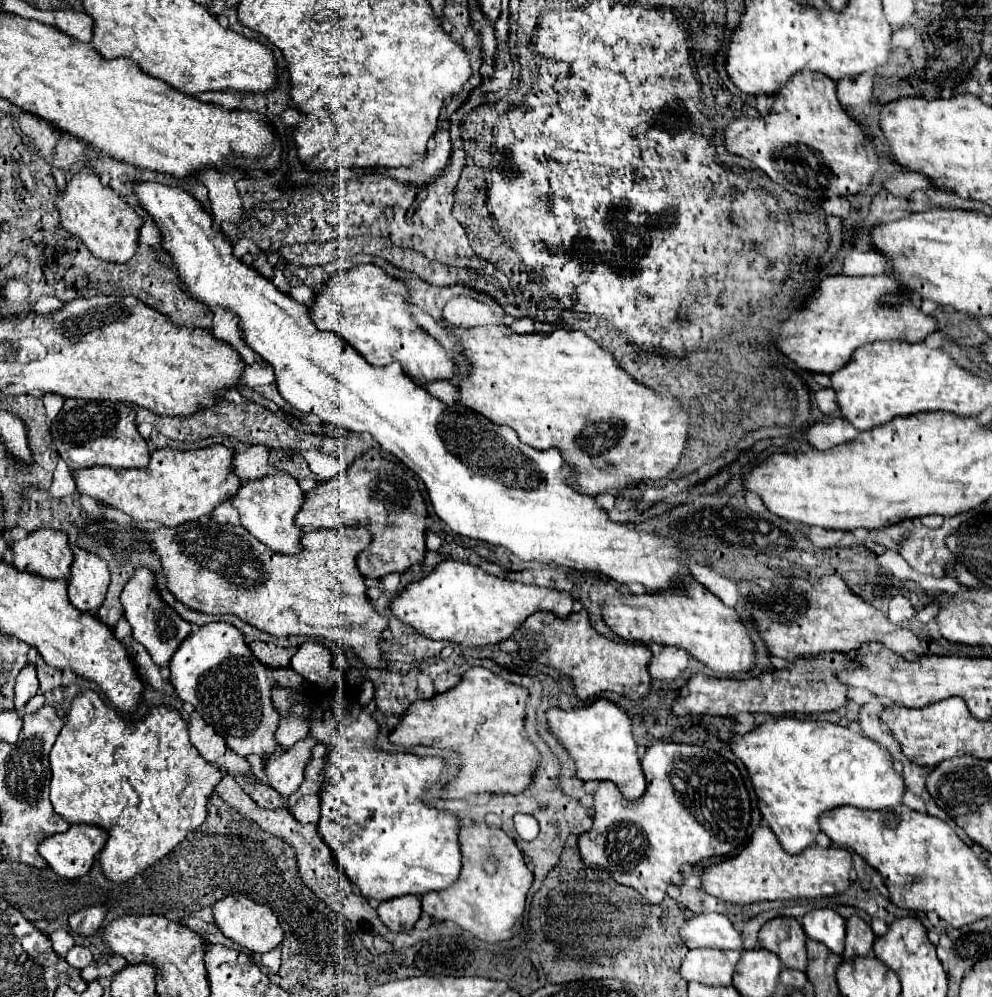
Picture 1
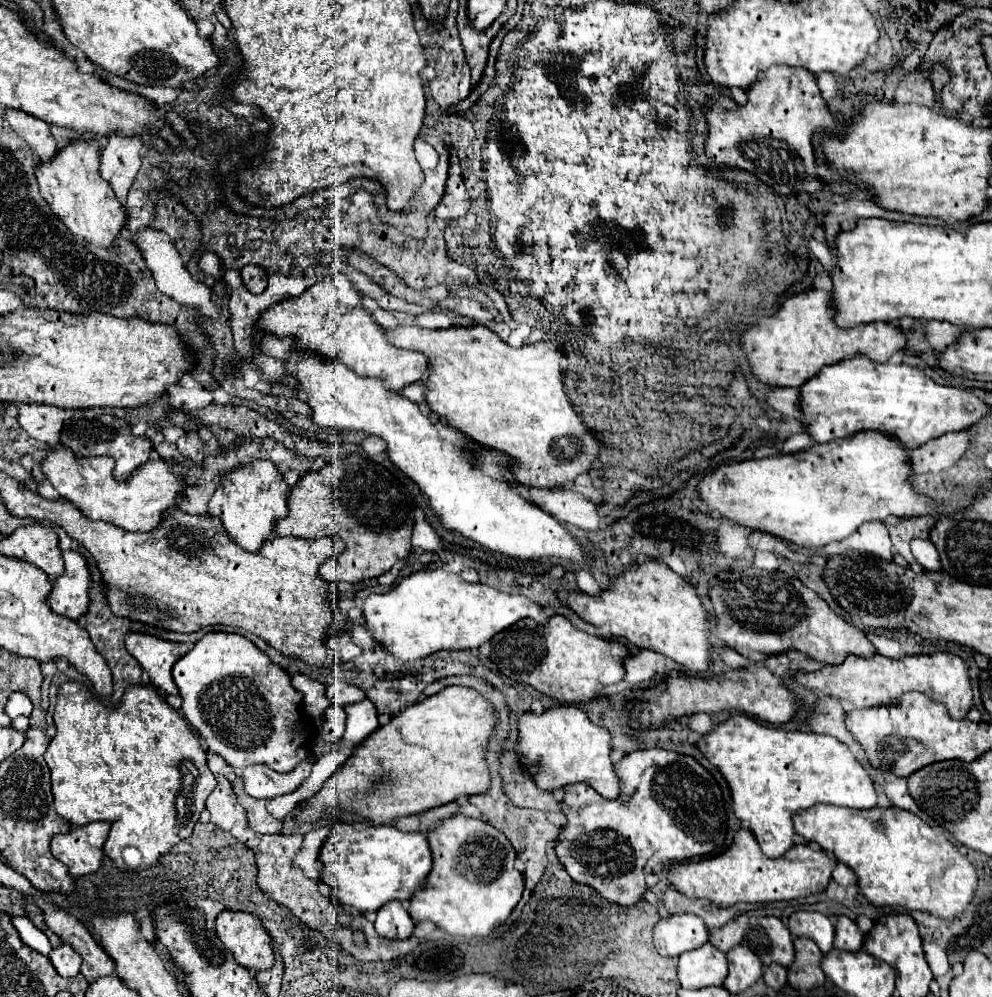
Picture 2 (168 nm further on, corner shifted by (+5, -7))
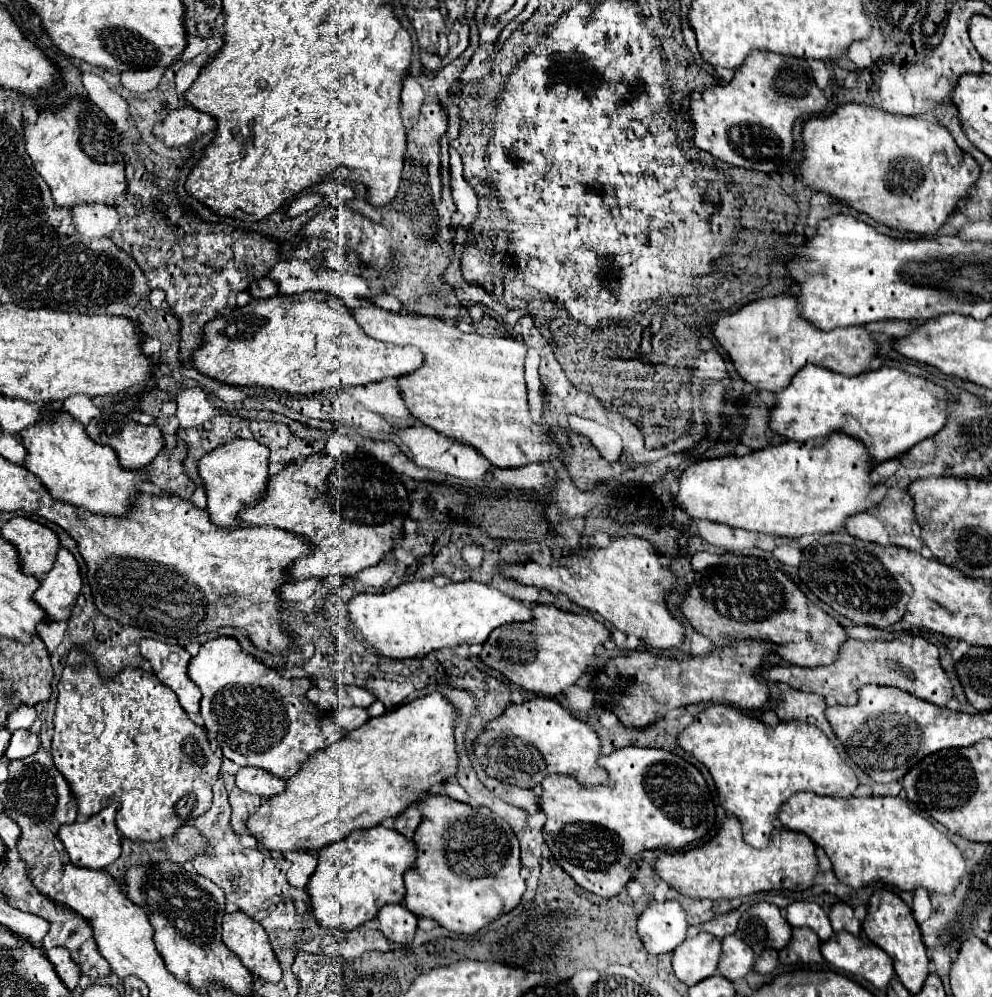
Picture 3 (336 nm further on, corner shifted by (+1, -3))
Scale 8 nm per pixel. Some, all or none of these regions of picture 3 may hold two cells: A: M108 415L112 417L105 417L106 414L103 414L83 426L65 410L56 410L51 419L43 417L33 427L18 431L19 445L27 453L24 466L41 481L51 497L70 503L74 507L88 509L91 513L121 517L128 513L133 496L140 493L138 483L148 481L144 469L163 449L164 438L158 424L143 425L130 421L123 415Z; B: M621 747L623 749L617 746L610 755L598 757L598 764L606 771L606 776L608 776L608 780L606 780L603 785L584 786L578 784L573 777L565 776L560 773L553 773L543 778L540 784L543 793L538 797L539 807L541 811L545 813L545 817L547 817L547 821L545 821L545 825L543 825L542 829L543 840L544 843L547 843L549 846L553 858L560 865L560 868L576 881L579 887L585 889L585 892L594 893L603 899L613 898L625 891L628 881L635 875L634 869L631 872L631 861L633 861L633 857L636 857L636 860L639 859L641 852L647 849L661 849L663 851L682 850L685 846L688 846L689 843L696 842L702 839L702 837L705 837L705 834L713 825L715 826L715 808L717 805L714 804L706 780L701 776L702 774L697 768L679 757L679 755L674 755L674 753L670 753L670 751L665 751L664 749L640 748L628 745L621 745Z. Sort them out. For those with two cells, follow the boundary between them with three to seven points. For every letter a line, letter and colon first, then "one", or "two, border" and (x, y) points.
A: two, border (85, 426), (85, 432), (90, 438), (109, 446), (113, 450), (122, 468), (143, 470)
B: one

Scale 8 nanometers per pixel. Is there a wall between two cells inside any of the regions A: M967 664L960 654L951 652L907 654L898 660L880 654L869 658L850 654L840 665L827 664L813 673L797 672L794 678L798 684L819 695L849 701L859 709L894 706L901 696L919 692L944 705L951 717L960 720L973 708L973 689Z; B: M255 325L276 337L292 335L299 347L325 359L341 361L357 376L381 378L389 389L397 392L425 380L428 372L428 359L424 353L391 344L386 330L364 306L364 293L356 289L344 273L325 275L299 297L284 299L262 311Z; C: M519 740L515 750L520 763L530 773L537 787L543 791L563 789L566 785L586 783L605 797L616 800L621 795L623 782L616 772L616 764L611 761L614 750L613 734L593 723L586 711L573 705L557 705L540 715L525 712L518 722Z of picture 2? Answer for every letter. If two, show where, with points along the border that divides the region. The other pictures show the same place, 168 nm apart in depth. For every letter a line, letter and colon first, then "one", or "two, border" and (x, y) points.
A: one
B: one
C: one

